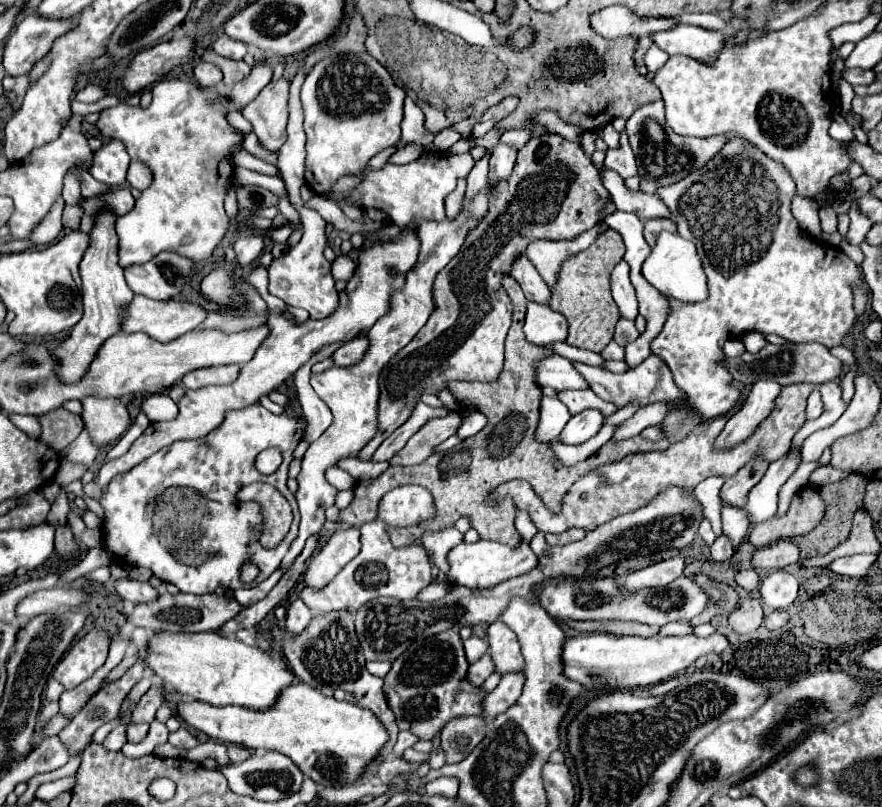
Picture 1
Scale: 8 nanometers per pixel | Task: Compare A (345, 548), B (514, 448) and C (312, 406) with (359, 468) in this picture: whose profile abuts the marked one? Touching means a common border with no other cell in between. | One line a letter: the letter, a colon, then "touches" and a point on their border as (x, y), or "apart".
A: apart
B: touches (375, 477)
C: apart

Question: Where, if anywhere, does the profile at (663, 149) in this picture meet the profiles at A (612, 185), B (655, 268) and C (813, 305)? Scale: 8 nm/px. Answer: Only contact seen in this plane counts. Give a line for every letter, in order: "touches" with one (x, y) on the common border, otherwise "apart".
A: touches (647, 192)
B: apart
C: touches (685, 177)

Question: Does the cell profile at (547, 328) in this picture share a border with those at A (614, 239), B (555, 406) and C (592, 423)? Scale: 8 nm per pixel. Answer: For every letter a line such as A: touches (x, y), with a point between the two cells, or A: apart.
A: touches (563, 316)
B: apart
C: apart

